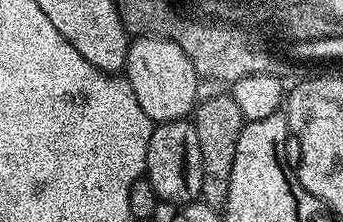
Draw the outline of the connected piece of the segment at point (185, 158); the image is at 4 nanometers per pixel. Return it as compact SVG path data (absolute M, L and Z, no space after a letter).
M193 119L155 123L148 138L148 158L144 179L152 186L159 201L181 206L195 203L202 195L202 159L200 138L196 138Z

